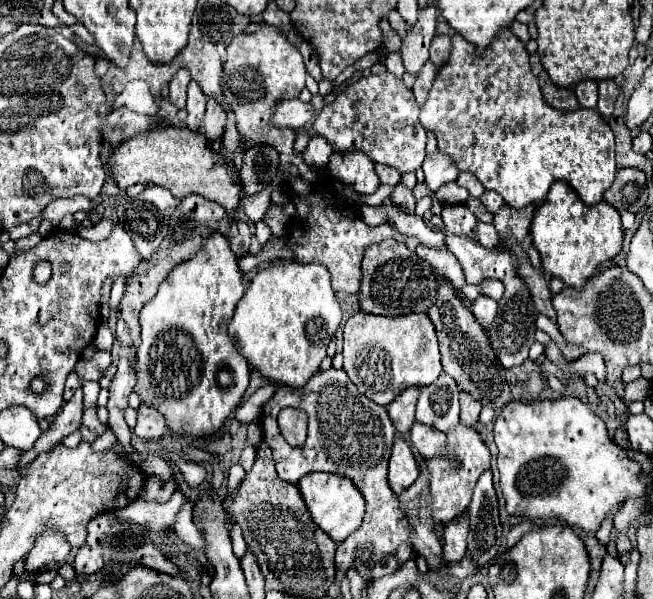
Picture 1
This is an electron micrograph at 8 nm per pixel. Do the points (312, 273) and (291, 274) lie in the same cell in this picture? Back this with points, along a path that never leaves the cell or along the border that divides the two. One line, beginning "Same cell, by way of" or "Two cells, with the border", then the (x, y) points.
Same cell, by way of (293, 270)

